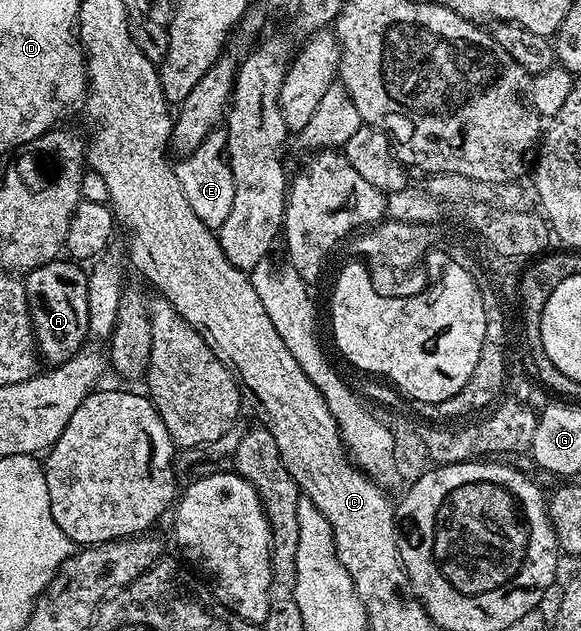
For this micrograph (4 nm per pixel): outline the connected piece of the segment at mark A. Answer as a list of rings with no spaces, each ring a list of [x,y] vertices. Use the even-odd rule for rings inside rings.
[[[59,258],[40,265],[24,278],[27,304],[30,308],[32,330],[35,333],[36,348],[39,357],[48,362],[47,365],[60,365],[72,358],[84,345],[88,338],[89,313],[87,311],[87,271],[80,268],[75,261]]]

